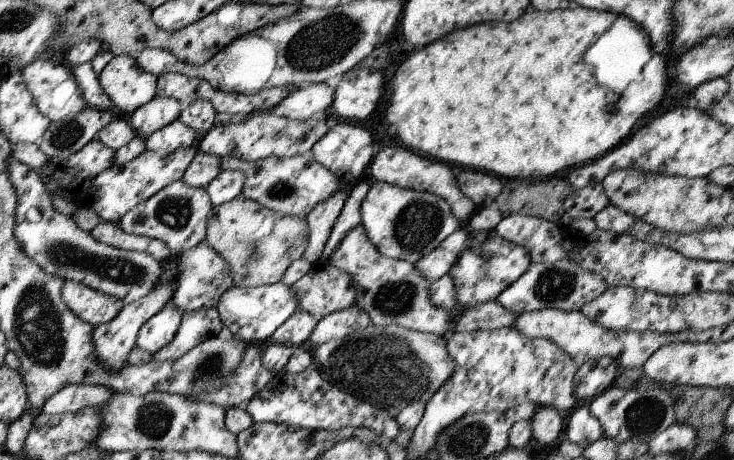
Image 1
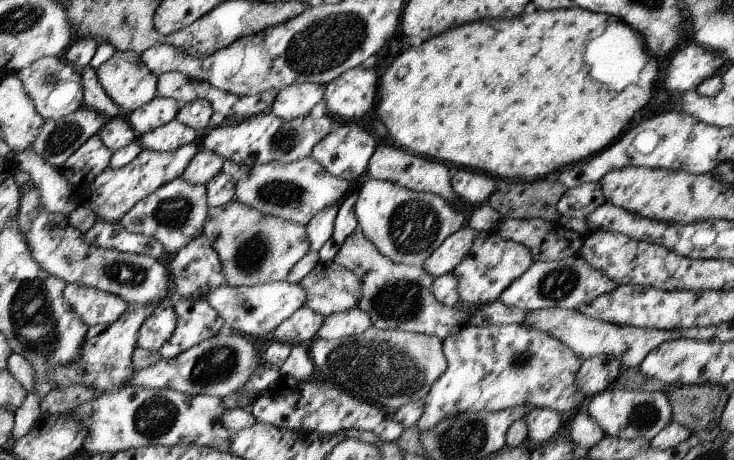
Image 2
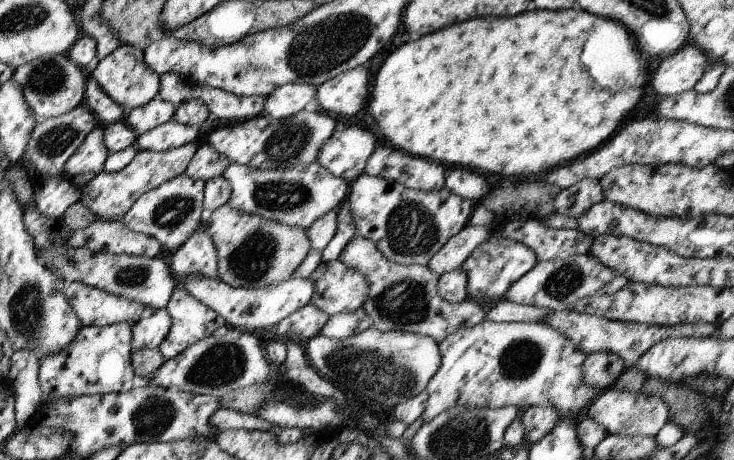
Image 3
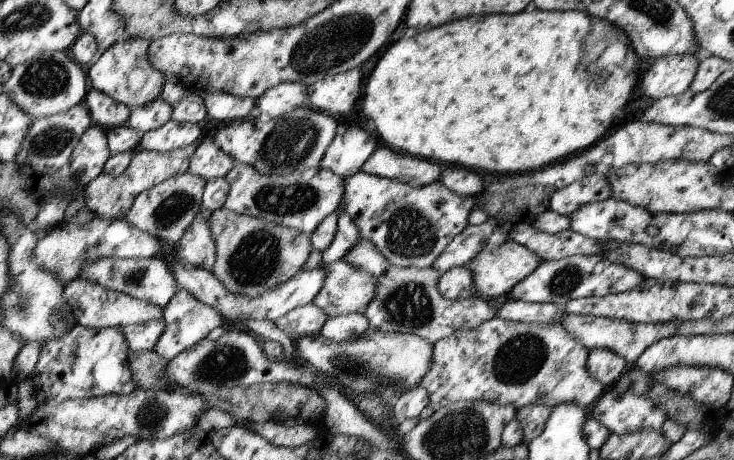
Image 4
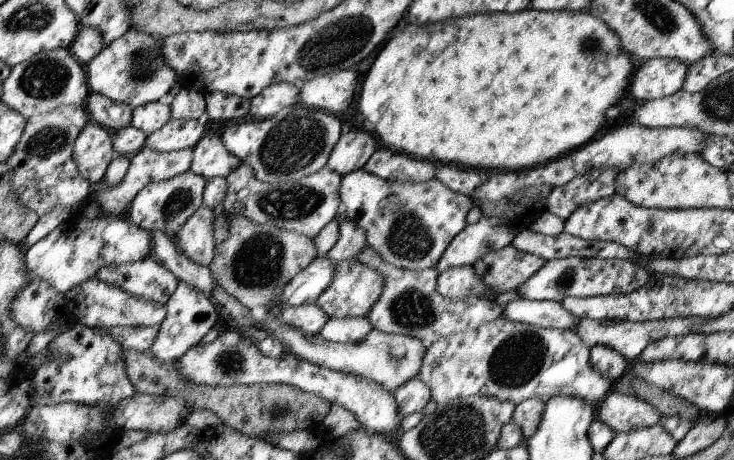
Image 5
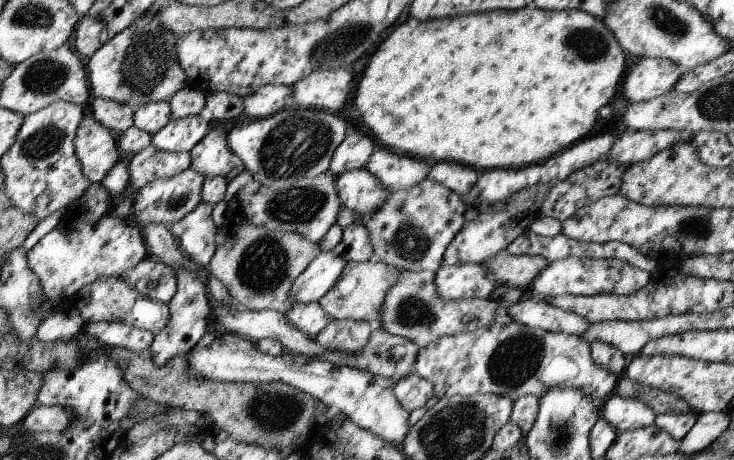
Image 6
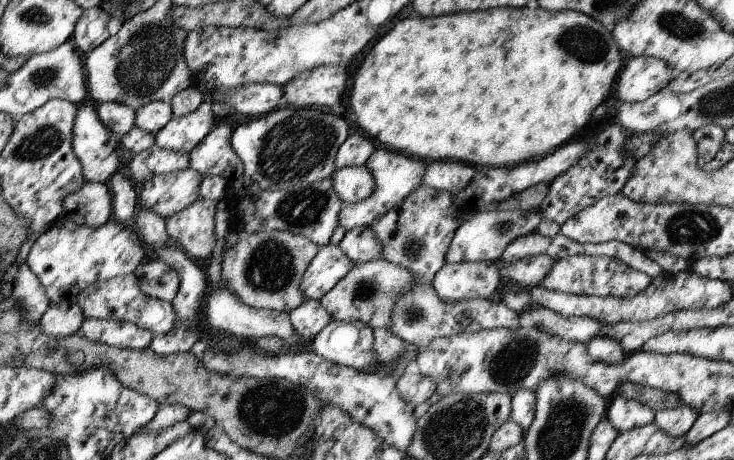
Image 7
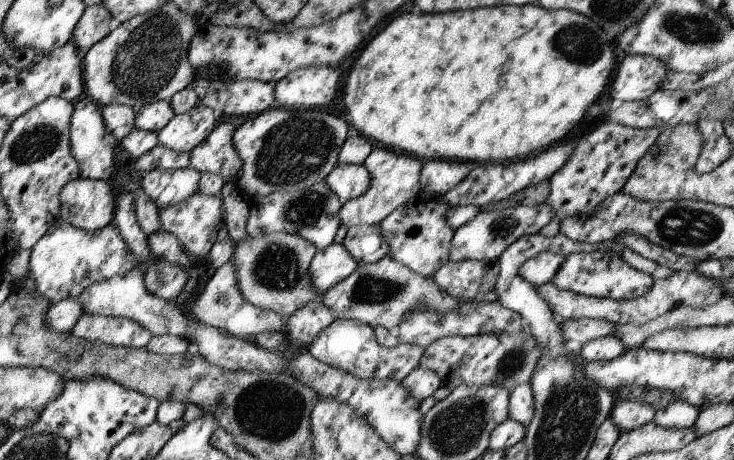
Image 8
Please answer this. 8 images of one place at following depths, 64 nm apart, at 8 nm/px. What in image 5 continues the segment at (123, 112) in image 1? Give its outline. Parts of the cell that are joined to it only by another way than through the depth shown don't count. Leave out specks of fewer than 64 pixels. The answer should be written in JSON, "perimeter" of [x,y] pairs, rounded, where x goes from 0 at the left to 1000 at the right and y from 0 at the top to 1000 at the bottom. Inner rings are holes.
{"perimeter":[[[174,63],[169,78],[143,100],[120,141],[120,170],[125,200],[169,224],[180,235],[192,233],[229,211],[234,187],[241,183],[240,157],[221,122],[223,85],[196,74],[195,65]]]}

